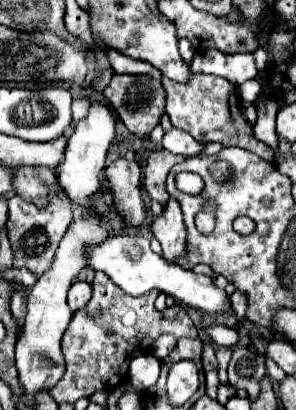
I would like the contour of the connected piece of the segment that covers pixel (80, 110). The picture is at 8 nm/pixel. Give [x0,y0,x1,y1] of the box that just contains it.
[72,97,90,129]

